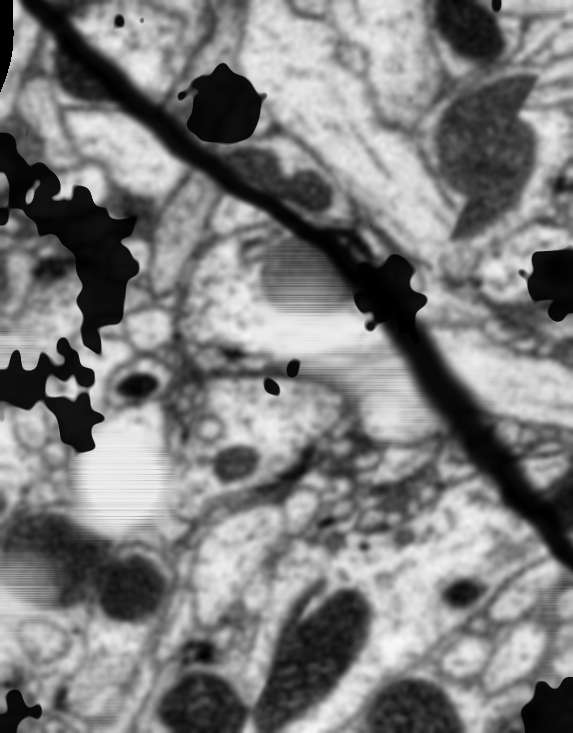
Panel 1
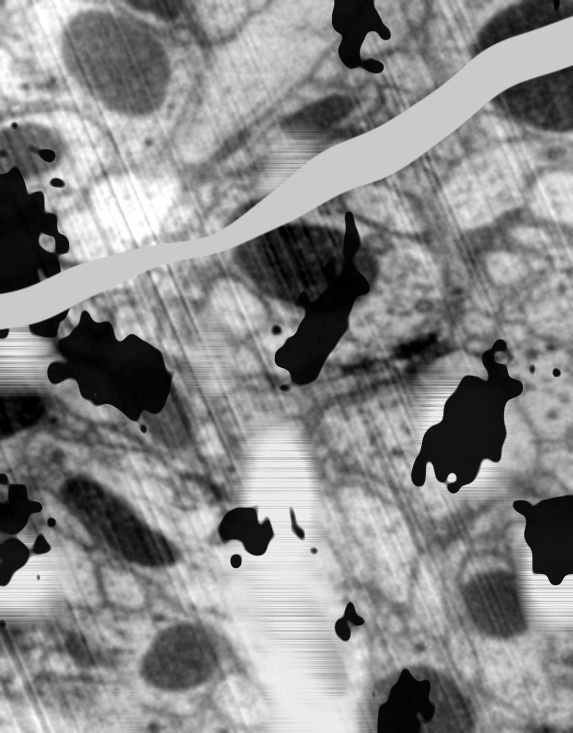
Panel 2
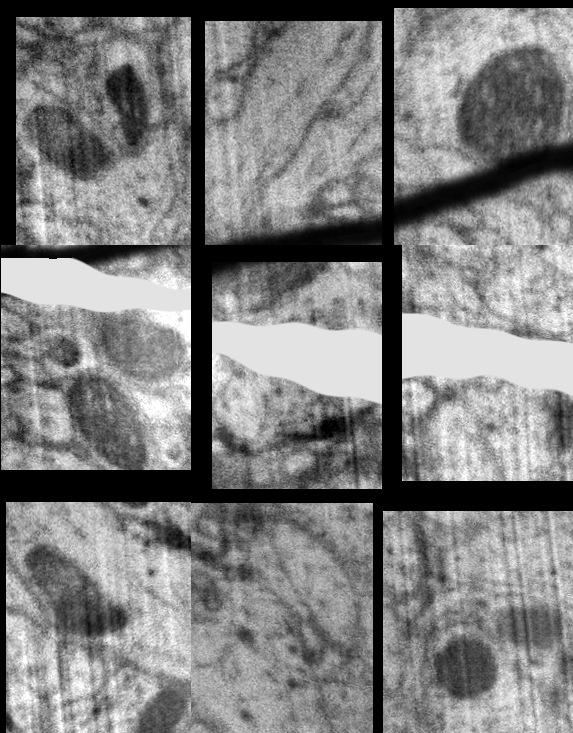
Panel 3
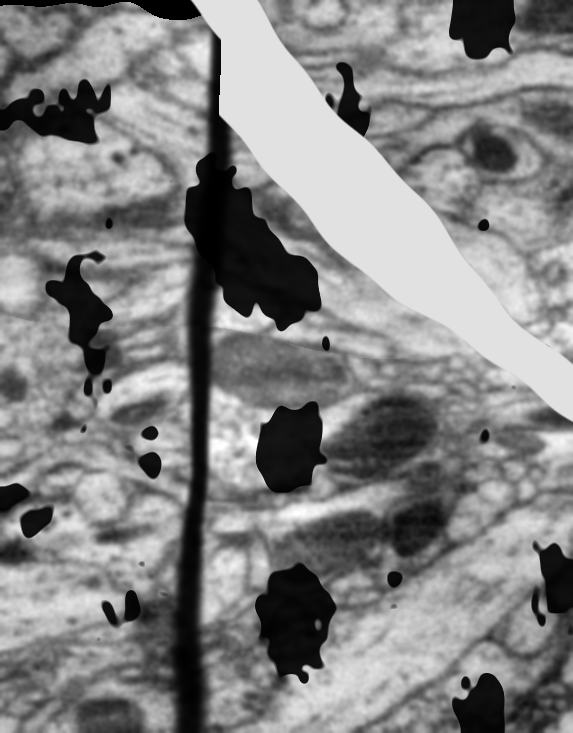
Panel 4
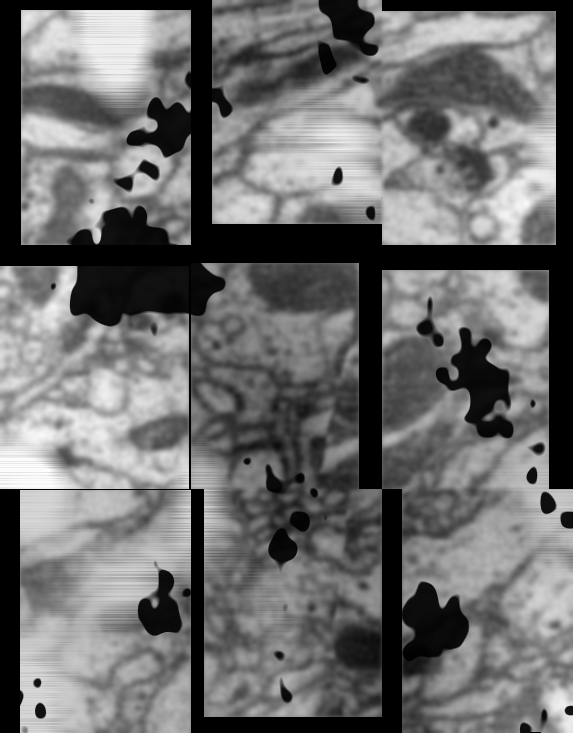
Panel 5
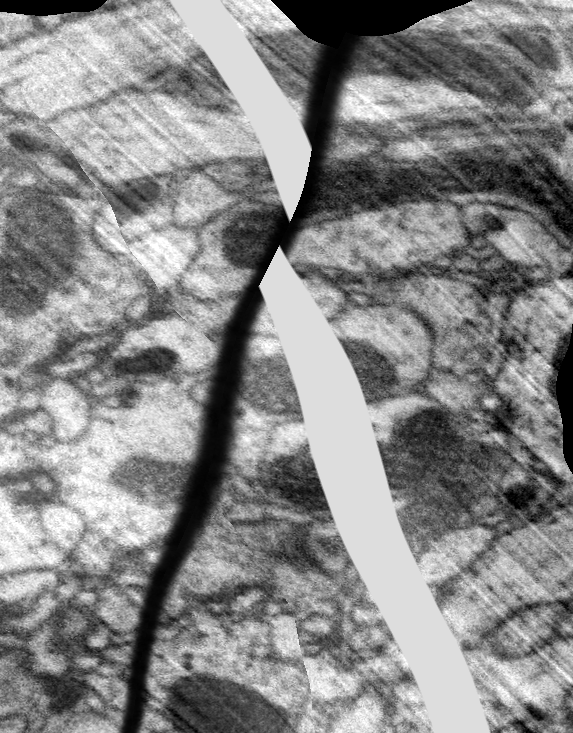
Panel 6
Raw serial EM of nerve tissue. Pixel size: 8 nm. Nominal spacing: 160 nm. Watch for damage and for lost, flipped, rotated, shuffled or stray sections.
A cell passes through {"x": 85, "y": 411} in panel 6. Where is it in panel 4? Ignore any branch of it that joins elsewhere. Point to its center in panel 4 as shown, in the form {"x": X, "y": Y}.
{"x": 102, "y": 496}

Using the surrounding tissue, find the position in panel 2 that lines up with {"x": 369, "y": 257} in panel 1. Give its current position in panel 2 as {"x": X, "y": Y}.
{"x": 233, "y": 186}

